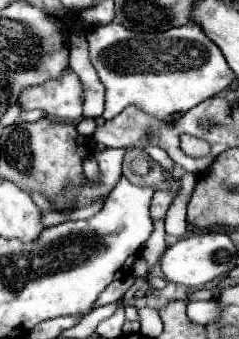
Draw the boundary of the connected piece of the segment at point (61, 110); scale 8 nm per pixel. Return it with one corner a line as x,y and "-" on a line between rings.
65,67
59,79
25,87
19,95
19,107
23,111
41,109
49,119
63,119
67,123
81,119
83,101
83,83
71,67

